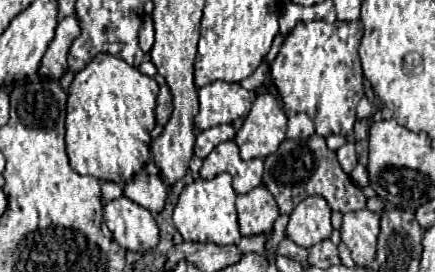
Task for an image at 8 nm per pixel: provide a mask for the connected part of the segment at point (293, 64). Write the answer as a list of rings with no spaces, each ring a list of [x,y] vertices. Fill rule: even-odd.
[[[299,22],[269,66],[283,102],[283,112],[287,116],[305,112],[313,120],[315,132],[323,138],[353,132],[357,120],[355,108],[363,98],[363,70],[357,54],[361,38],[361,22]]]

